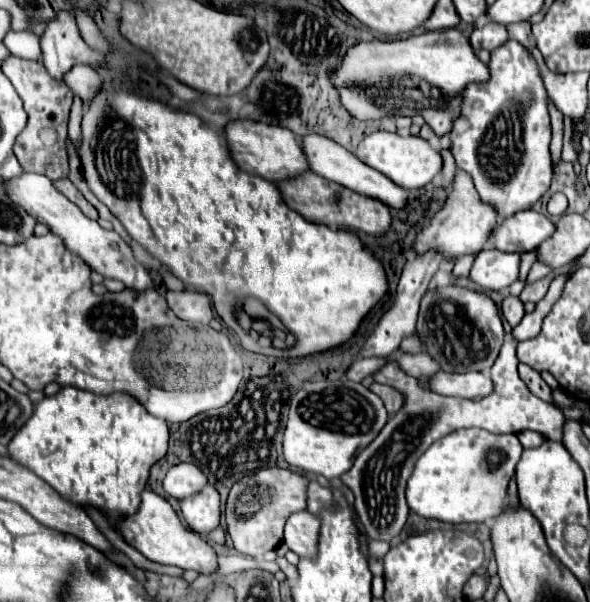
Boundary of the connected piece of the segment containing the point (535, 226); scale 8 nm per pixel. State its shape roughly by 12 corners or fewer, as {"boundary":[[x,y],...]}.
{"boundary":[[523,210],[493,232],[503,252],[531,252],[557,226]]}

